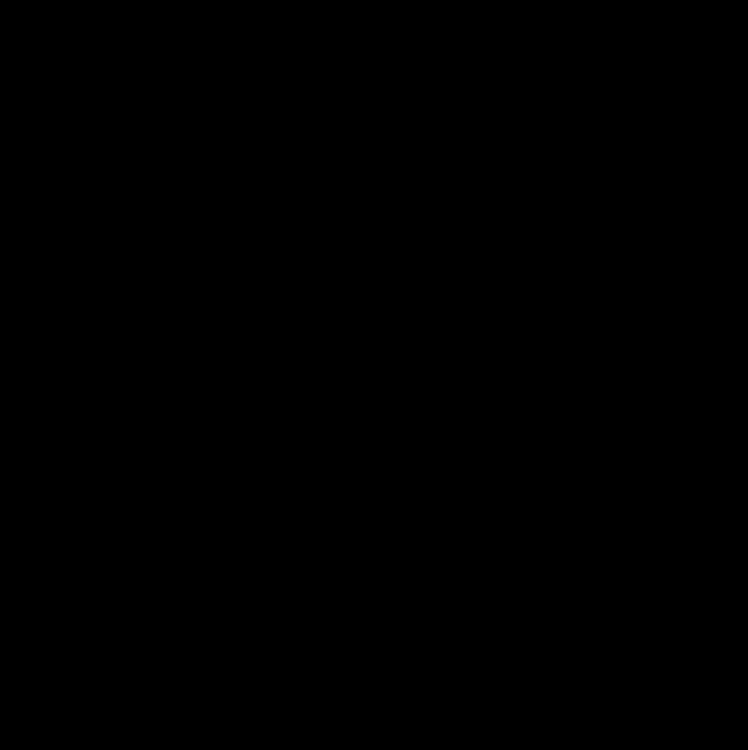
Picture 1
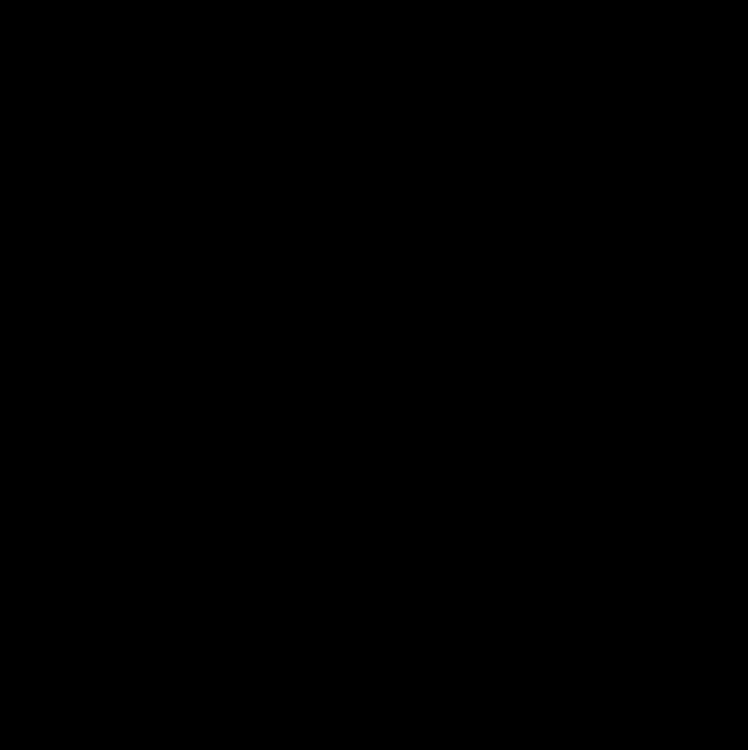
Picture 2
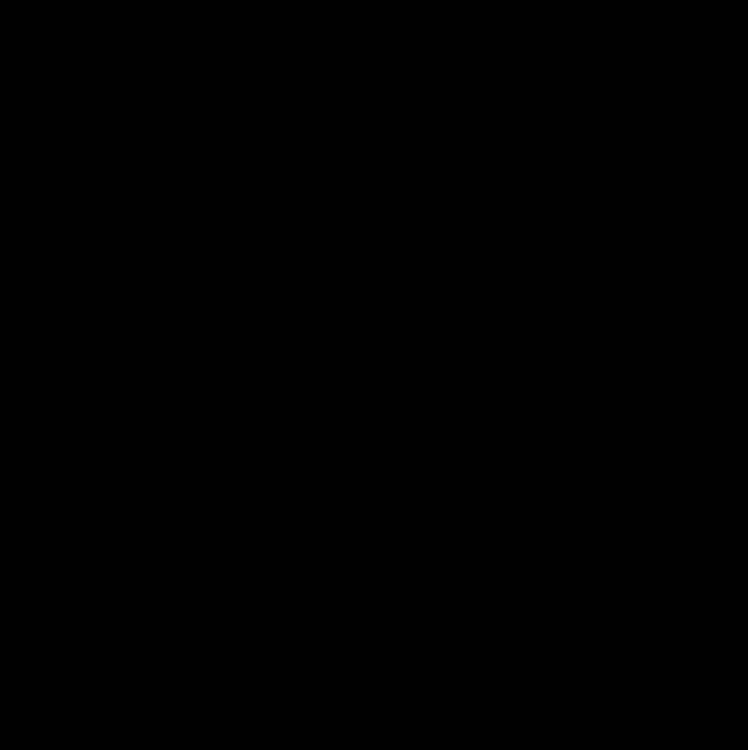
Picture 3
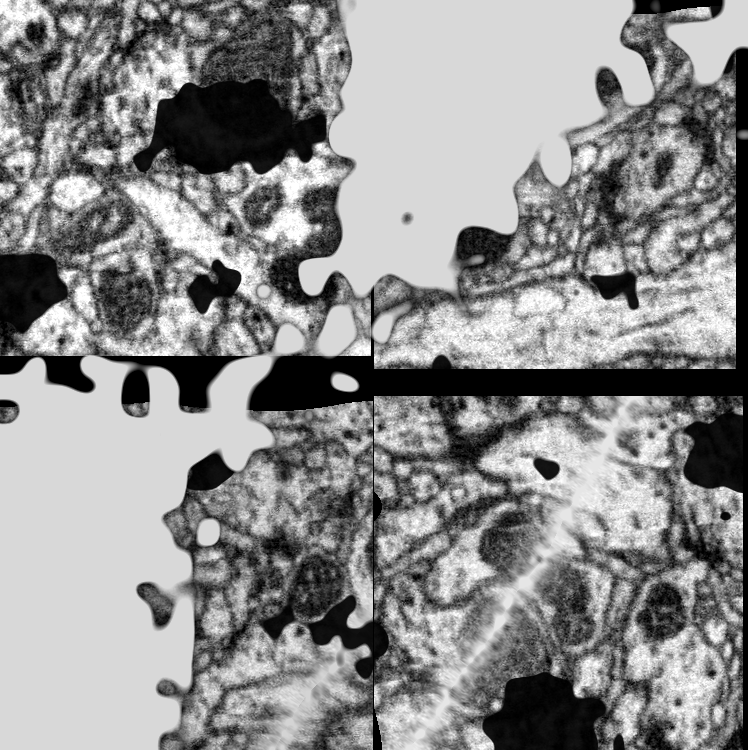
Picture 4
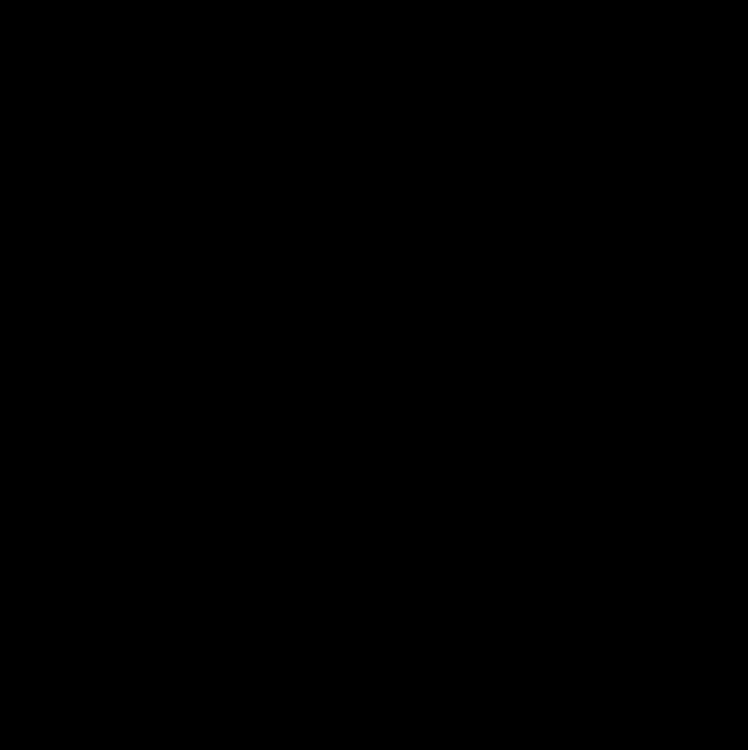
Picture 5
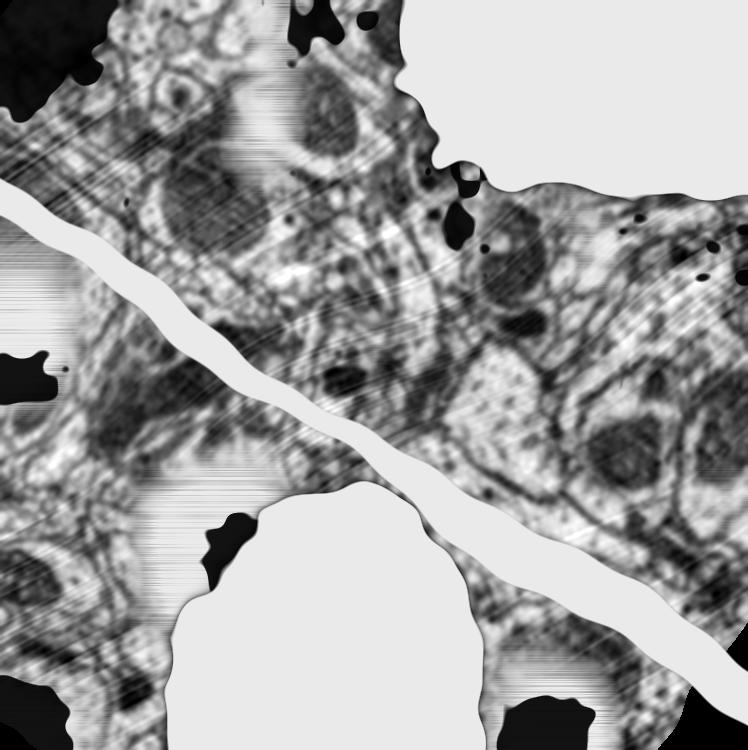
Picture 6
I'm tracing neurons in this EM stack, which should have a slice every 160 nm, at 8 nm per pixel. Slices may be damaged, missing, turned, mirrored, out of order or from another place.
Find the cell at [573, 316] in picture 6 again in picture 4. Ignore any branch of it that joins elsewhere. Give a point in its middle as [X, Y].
[622, 725]

